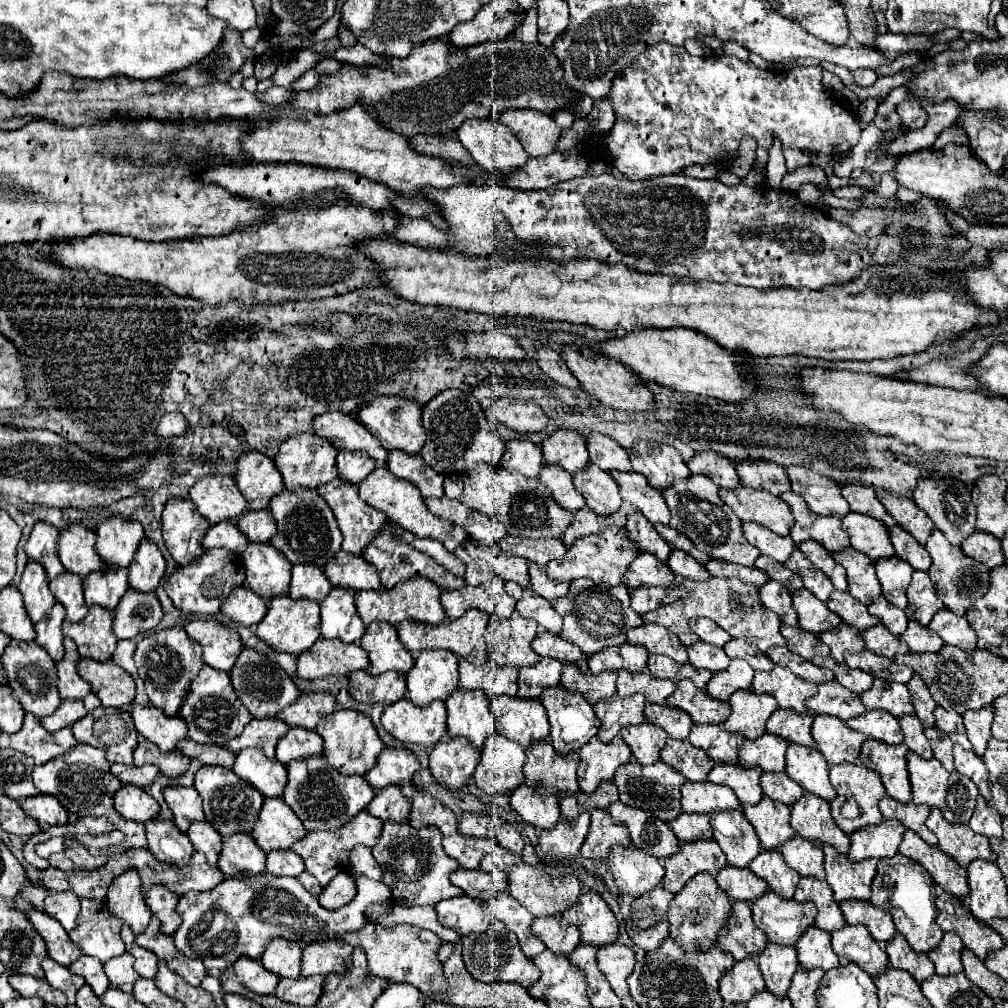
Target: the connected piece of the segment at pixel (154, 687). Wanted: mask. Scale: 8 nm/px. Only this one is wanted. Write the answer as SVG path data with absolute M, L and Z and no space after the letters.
M168 628L168 630L146 636L144 640L138 642L134 660L136 660L138 676L144 680L146 694L148 694L152 706L162 710L166 716L178 714L180 704L182 704L184 696L188 694L192 678L204 666L202 648L196 642L188 640L188 636L182 628Z

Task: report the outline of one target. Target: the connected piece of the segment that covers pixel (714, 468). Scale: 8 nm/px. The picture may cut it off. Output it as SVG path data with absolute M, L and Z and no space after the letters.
M714 452L696 454L692 460L688 460L688 468L692 474L708 476L716 486L726 490L734 490L740 484L734 464L722 456L716 456Z

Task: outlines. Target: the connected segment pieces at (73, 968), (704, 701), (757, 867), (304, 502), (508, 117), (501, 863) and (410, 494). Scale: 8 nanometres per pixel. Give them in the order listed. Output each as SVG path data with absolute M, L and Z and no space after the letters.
M80 956L76 962L72 962L68 966L68 970L72 974L82 976L86 980L86 984L92 986L92 990L94 990L96 996L102 996L110 988L106 972L104 972L100 960L96 960L94 956Z
M692 680L676 684L674 694L668 698L668 706L684 710L696 724L722 724L730 716L730 704L712 700L704 690L698 690Z
M760 852L752 860L750 870L762 880L766 880L770 890L784 900L790 900L794 896L800 882L800 874L784 862L780 852Z
M282 492L270 502L270 512L278 524L278 536L272 540L272 546L292 564L314 564L324 568L326 562L340 550L342 534L338 522L318 492Z
M508 108L498 114L498 122L514 130L514 136L530 156L544 156L556 150L560 128L540 110Z
M500 844L496 848L492 848L492 852L488 852L488 856L484 856L484 860L480 862L480 868L484 872L492 872L492 870L506 872L510 896L516 898L524 908L528 908L528 912L532 916L560 916L578 904L580 882L576 876L552 878L546 872L524 864L522 856L512 856L512 852L508 852L506 848L500 848Z
M376 466L374 472L370 472L362 482L360 482L360 498L364 502L368 502L372 508L384 512L392 522L400 524L404 530L412 532L414 536L418 538L432 538L432 540L440 540L440 542L448 549L450 552L460 546L466 540L467 533L465 530L456 526L455 524L448 524L444 520L436 520L436 516L432 516L420 496L420 490L414 486L414 484L408 484L400 478L394 478L386 466Z

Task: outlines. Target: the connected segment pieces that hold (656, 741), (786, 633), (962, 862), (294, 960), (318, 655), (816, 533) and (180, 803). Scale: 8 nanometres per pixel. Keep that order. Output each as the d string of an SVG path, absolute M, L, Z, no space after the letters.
M654 724L628 726L620 734L630 746L632 756L640 766L656 764L660 760L660 750L666 746L668 740L668 734L662 728L656 728Z
M782 626L782 636L788 640L788 650L802 656L804 660L812 660L816 654L822 656L830 656L828 648L824 648L824 644L820 644L818 636L812 636L810 632L802 630L802 628L792 628L792 626Z
M932 810L926 826L936 834L938 838L938 848L948 854L952 860L958 862L958 866L966 868L972 860L988 860L996 862L996 854L990 850L988 838L972 832L968 824L948 824L942 816L940 810Z
M272 940L272 944L264 950L260 960L268 972L278 974L280 978L298 978L300 958L302 958L302 948L296 942Z
M316 640L312 650L298 656L298 676L302 680L318 680L324 676L346 678L356 670L368 670L368 656L358 644Z
M786 492L780 498L790 504L792 516L796 520L794 526L790 528L790 536L796 544L802 544L806 540L816 540L832 554L842 552L844 548L850 546L848 534L840 528L838 518L816 516L814 512L808 510L808 506L804 504L804 498L796 496L794 492Z
M184 786L164 788L164 800L174 814L174 822L180 832L186 832L192 822L204 820L202 800L200 800L200 794L196 792L194 786L190 786L190 788L184 788Z

